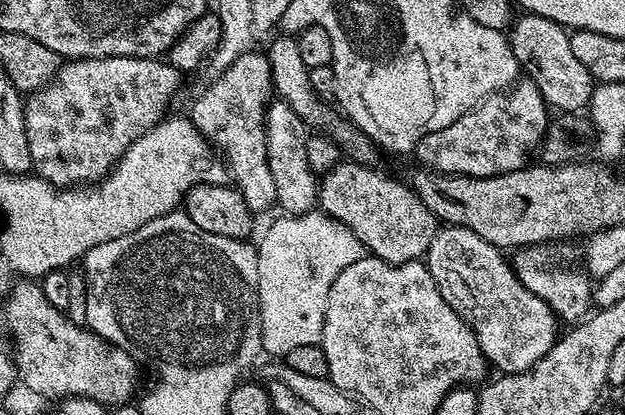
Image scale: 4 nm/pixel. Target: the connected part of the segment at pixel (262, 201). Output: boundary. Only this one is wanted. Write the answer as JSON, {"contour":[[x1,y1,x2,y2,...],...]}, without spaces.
{"contour":[[257,53,241,54,230,66,220,71,214,77,217,79,194,100,193,114,191,113,193,127,201,133,202,138,209,143,210,147,216,148,218,151,225,150,223,158,227,163,228,177,237,193,245,201,247,208,252,212,265,210,269,205,272,207,277,201,275,180,271,180,271,170,267,168,265,159,265,127,263,125,266,109,270,105,271,95,274,93,273,80,268,57,264,53]]}

